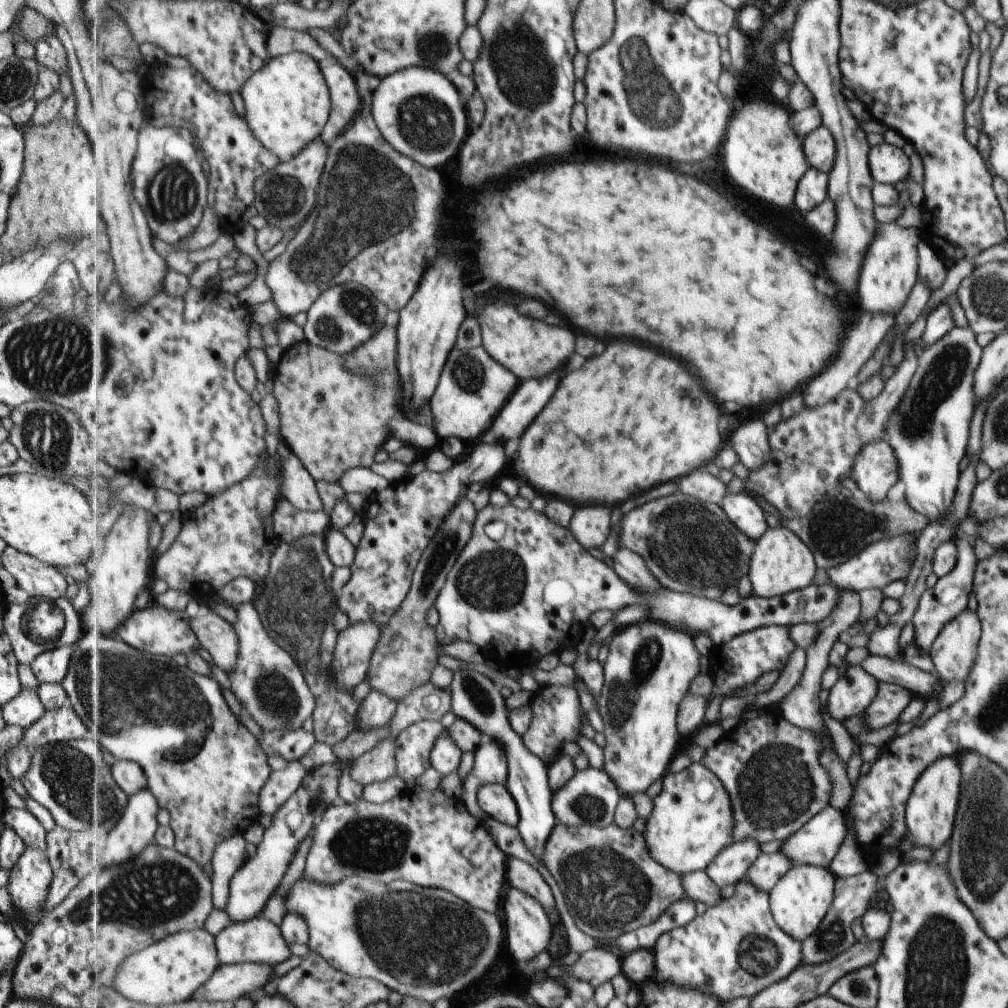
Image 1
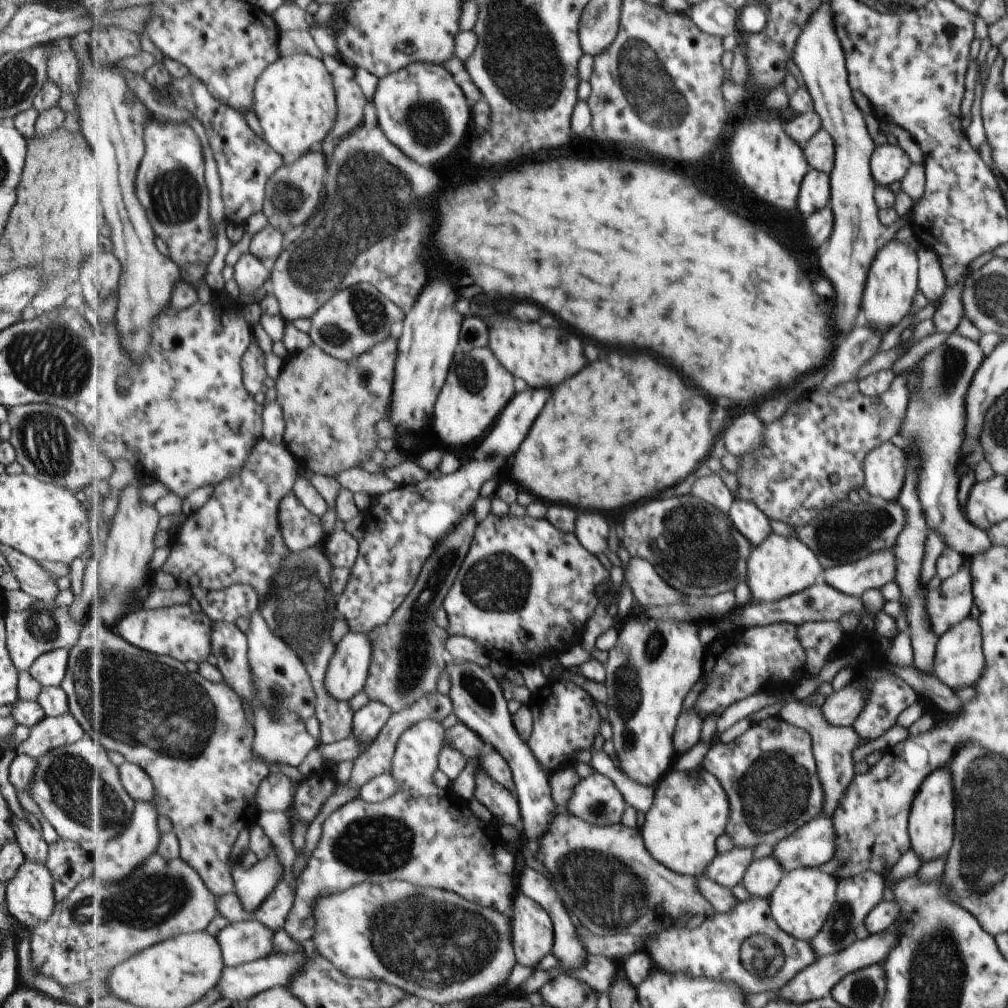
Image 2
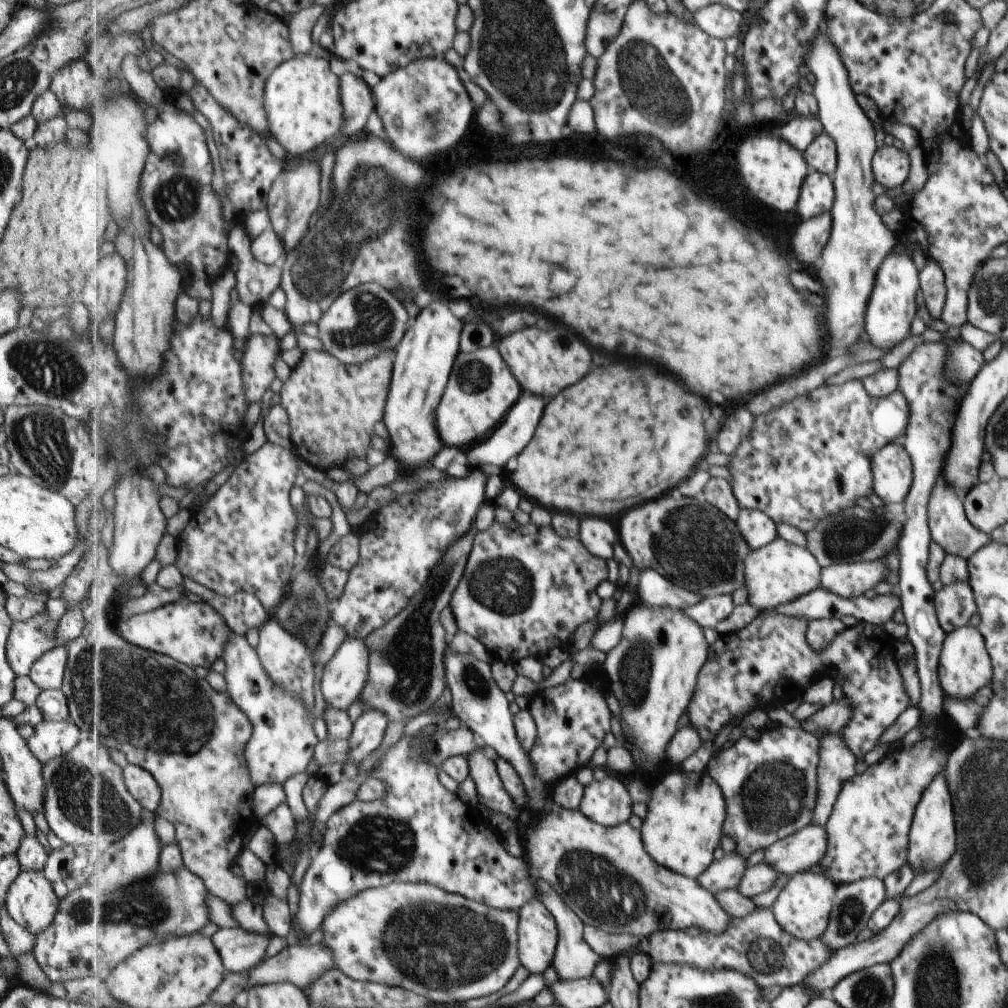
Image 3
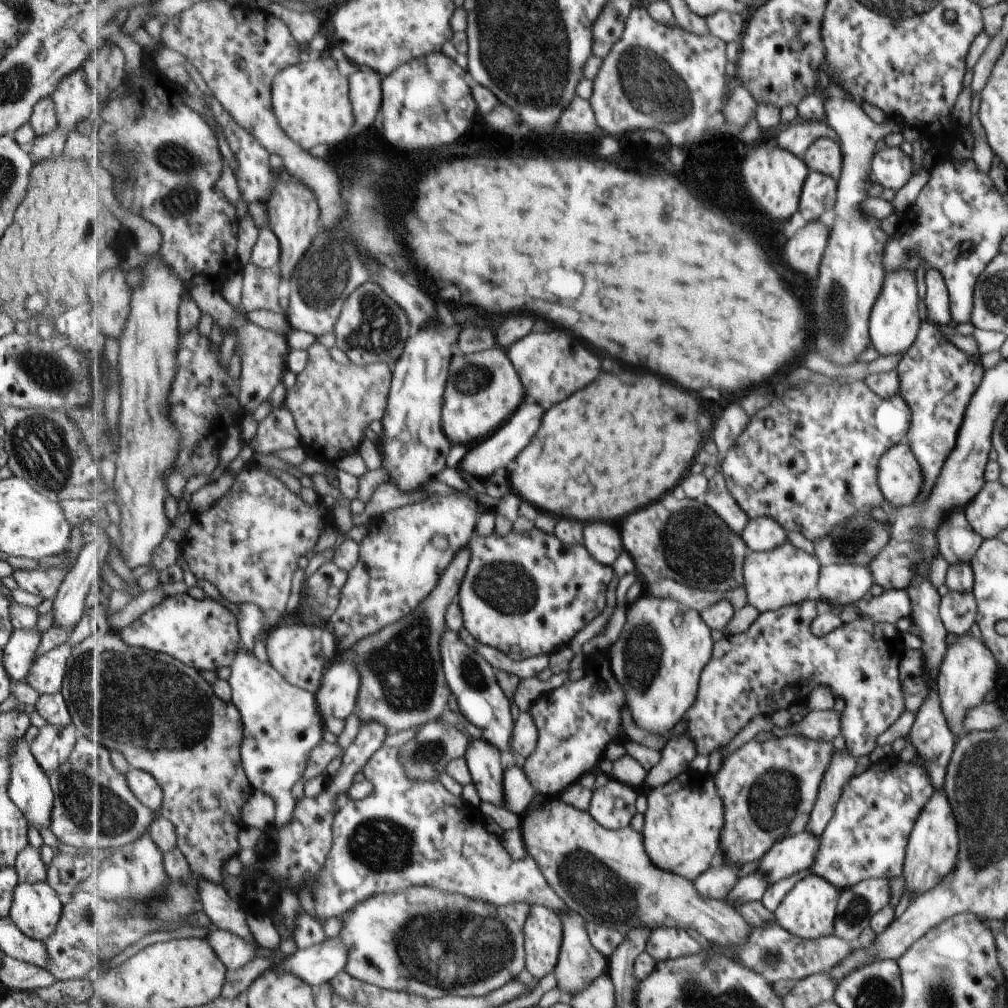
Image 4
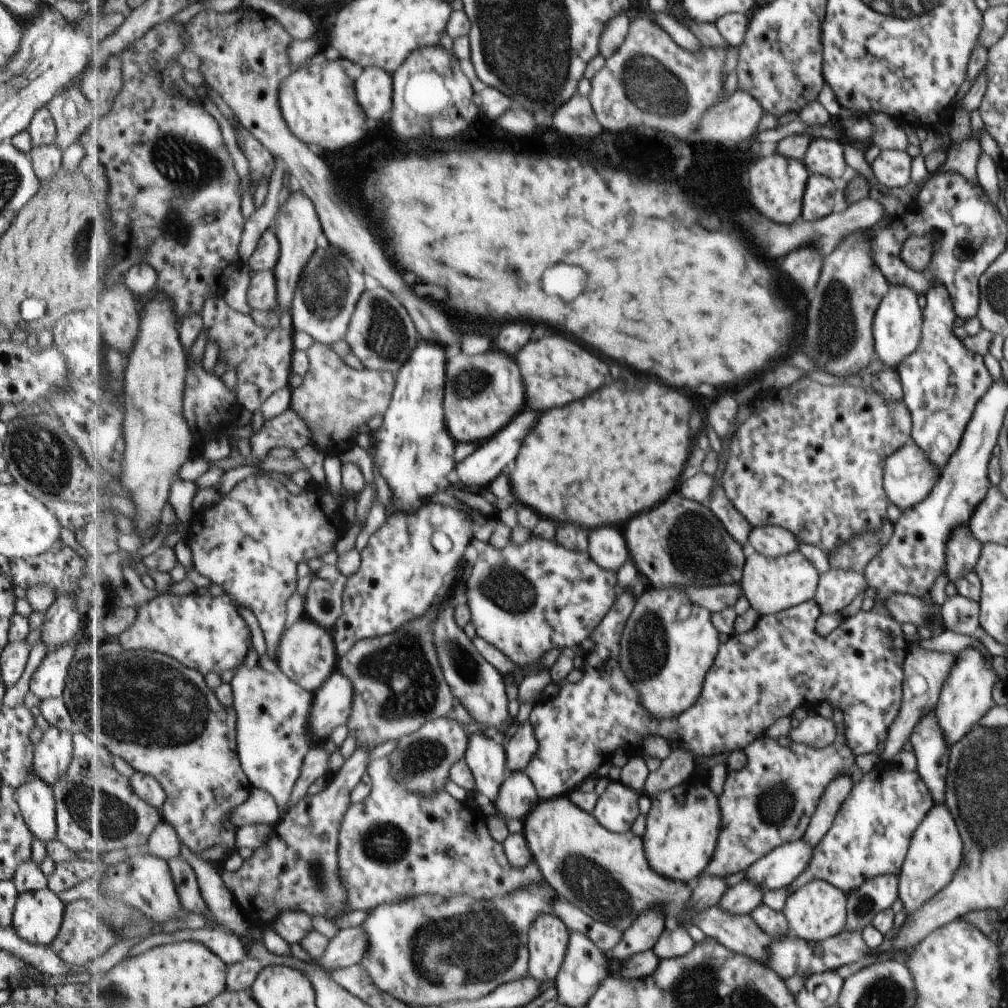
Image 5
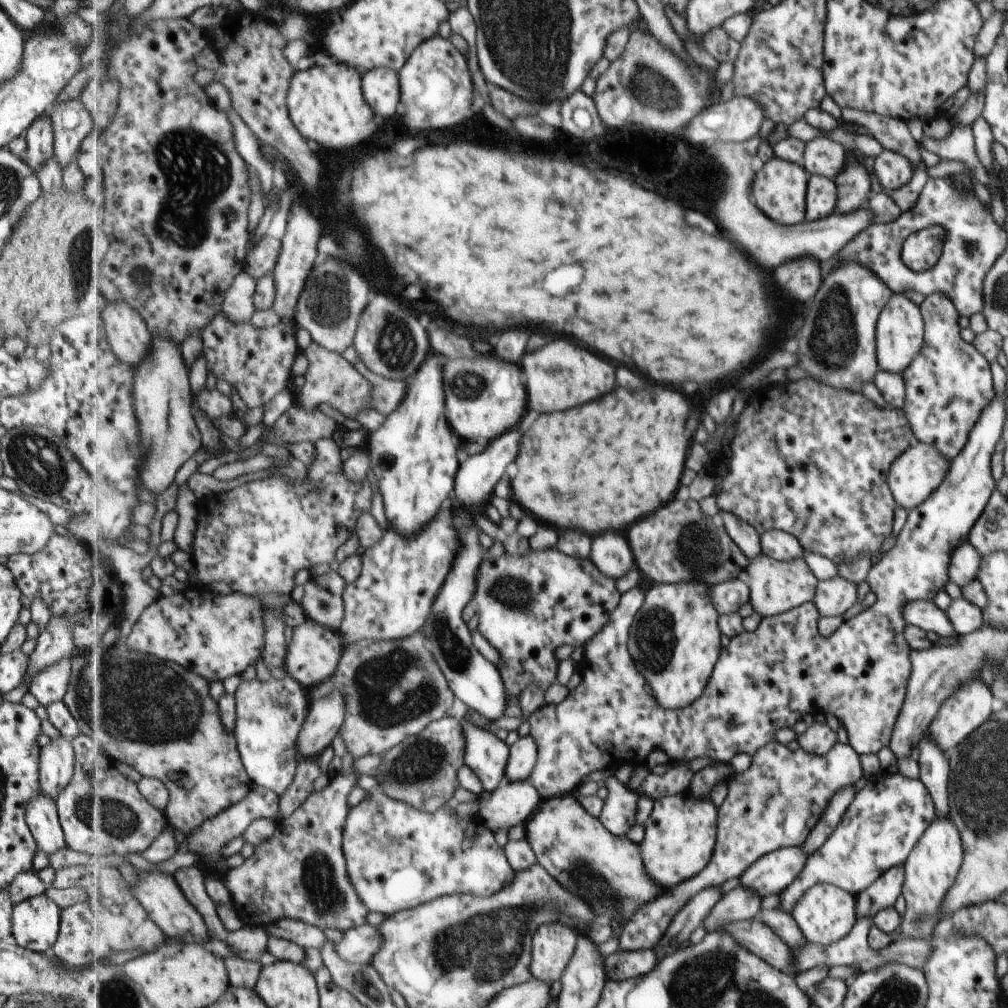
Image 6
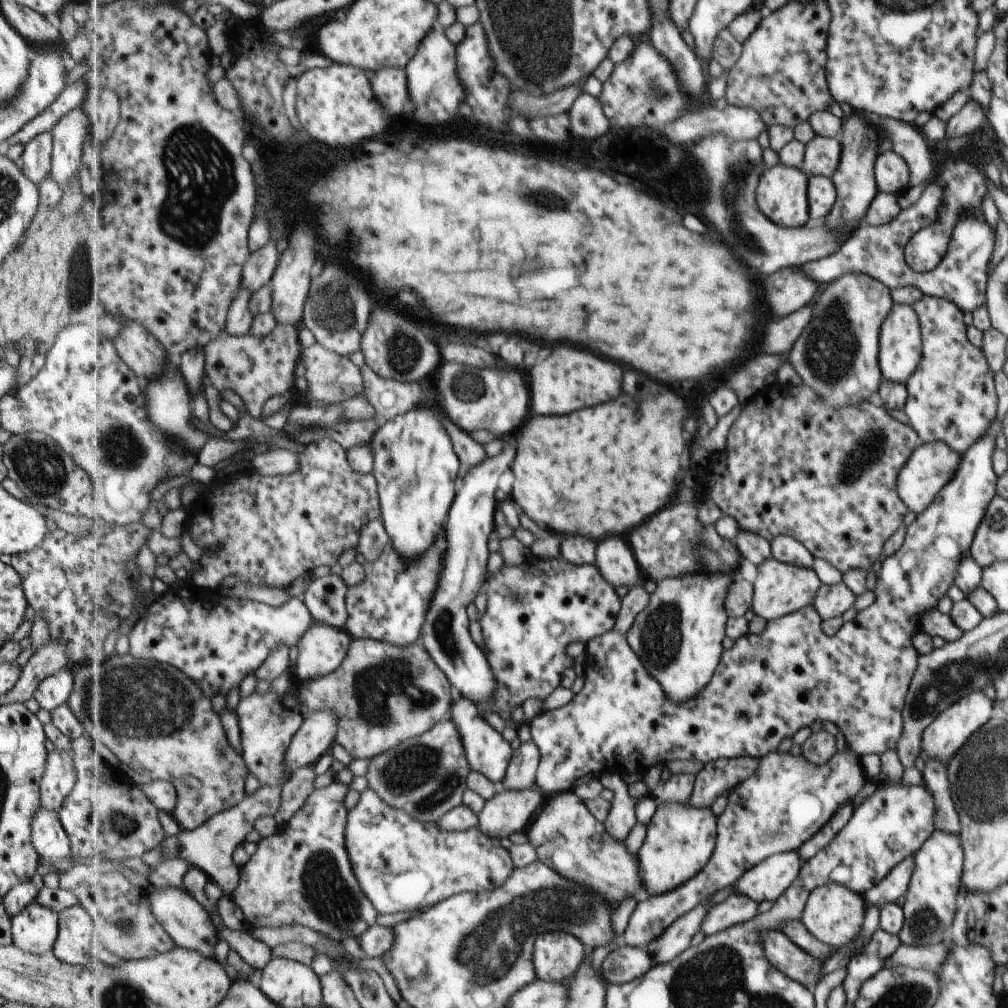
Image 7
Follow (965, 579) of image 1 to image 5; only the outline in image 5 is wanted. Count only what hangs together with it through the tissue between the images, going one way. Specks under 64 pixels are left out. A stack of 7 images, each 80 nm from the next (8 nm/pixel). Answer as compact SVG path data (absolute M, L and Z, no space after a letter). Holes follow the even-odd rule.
M959 594L945 598L939 606L940 620L945 629L971 637L980 627L978 612L978 602L967 600Z

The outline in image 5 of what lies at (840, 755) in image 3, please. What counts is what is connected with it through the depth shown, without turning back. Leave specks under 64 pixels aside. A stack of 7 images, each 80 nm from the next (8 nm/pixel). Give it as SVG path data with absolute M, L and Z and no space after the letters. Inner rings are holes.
M844 772L826 786L826 790L818 802L817 809L814 810L813 817L810 818L809 828L802 836L802 839L811 846L812 850L829 832L838 810L841 809L846 798L849 797L851 789L853 789L851 779Z

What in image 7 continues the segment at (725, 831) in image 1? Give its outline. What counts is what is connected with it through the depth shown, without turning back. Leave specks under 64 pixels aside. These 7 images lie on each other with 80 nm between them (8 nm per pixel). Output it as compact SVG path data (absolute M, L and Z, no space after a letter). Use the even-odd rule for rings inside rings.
M663 803L647 824L647 835L637 853L641 876L651 897L678 889L710 864L718 842L718 817L711 809Z

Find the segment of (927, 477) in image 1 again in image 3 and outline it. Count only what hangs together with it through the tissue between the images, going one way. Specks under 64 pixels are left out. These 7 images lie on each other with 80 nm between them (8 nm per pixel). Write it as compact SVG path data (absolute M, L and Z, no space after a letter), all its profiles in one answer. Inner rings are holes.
M965 342L955 346L947 344L947 348L946 377L967 386L984 364L982 352ZM937 480L926 506L926 518L929 522L931 541L935 541L945 554L957 555L965 561L981 549L990 540L990 537L975 528L966 514L963 514L964 506L961 506L962 502L959 502L959 498L949 488L943 488L938 484L941 482Z

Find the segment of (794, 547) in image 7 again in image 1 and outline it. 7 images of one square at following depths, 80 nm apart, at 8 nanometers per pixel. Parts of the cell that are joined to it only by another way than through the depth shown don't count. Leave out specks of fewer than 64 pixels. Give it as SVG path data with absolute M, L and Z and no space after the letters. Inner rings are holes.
M746 492L728 494L721 505L728 517L749 538L757 540L768 527L763 519L763 511L755 498Z

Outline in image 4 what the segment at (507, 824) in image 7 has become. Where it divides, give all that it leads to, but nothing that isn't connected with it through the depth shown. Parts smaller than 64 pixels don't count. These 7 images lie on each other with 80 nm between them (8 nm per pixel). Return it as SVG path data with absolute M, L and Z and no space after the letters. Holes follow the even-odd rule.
M517 764L505 770L505 808L522 819L535 798L536 788L527 773Z

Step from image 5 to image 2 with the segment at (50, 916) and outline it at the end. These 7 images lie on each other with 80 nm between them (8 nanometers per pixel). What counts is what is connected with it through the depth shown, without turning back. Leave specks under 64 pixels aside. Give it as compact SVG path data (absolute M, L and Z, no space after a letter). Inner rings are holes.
M23 861L15 876L4 884L4 904L14 921L32 930L54 909L51 875L44 865Z

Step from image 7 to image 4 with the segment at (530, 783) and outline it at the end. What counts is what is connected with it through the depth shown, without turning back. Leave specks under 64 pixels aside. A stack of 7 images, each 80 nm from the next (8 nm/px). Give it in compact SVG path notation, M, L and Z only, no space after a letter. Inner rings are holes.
M529 711L521 713L517 718L511 744L514 762L524 770L526 760L536 751L538 745L538 728Z

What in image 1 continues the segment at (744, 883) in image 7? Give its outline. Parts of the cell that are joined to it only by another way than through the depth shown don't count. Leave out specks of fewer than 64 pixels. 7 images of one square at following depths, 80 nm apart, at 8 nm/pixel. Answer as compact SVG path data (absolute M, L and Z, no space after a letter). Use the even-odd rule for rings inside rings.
M827 805L814 817L811 817L801 829L786 838L780 844L780 853L783 853L791 862L792 866L813 865L816 867L828 867L837 849L841 846L846 835L846 822L840 810L835 810Z

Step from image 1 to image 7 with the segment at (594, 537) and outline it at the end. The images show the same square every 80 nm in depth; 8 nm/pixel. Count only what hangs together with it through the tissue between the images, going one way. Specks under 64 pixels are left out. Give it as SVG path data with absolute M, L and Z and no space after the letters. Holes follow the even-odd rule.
M625 536L603 540L596 553L596 565L615 588L639 584L641 566Z

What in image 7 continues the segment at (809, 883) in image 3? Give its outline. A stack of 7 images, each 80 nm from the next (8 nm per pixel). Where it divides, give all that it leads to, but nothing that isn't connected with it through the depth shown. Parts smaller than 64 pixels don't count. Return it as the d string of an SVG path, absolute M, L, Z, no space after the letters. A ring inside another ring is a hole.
M833 882L818 886L805 902L800 921L817 940L828 944L830 947L839 947L849 940L853 941L862 929L862 922L864 921L863 900L855 891L841 886L839 883Z

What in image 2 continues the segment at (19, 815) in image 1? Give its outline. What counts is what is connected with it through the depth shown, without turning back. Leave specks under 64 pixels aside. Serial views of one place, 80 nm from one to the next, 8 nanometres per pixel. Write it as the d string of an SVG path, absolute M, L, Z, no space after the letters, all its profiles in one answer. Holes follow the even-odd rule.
M14 816L12 829L24 860L43 865L48 853L48 844L43 841L40 832L34 830L28 822L18 820Z

